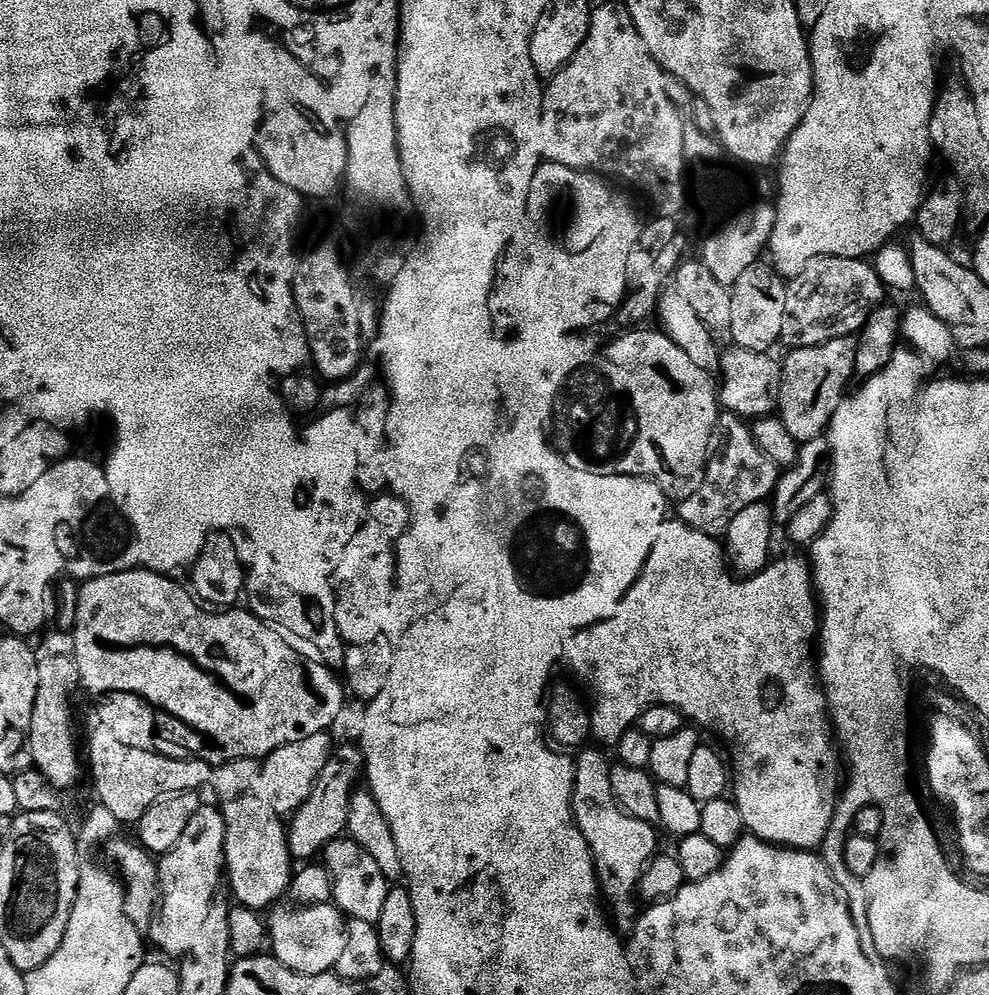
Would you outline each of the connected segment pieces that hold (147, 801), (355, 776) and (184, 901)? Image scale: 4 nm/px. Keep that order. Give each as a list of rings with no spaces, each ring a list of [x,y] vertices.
[[[100,730],[97,733],[91,741],[96,747],[96,752],[86,752],[86,764],[87,767],[88,764],[92,767],[92,784],[96,787],[97,798],[100,799],[97,800],[99,807],[110,810],[110,814],[114,814],[114,818],[118,818],[121,825],[139,825],[142,814],[146,814],[149,806],[161,796],[173,796],[176,792],[196,792],[205,789],[210,782],[213,767],[205,760],[179,760],[166,757],[160,752],[124,746],[107,731]]]
[[[355,743],[344,744],[335,749],[328,757],[326,766],[318,774],[314,786],[310,790],[310,798],[306,798],[304,805],[291,813],[290,823],[287,825],[288,849],[292,852],[292,859],[296,862],[308,862],[319,857],[333,840],[339,840],[345,835],[348,827],[348,810],[350,798],[357,791],[364,771],[364,757]]]
[[[211,807],[199,808],[187,823],[182,838],[178,838],[169,852],[163,853],[158,860],[158,915],[150,931],[153,942],[175,958],[191,952],[192,943],[205,931],[208,915],[214,906],[215,900],[212,899],[216,896],[216,887],[222,884],[226,826],[223,811],[219,807]]]

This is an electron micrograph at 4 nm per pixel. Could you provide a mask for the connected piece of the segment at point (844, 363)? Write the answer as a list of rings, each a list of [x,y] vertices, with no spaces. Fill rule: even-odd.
[[[841,338],[826,341],[825,344],[810,346],[809,348],[794,348],[787,353],[789,355],[782,360],[780,370],[780,403],[778,415],[780,421],[794,434],[798,441],[813,440],[824,436],[828,430],[828,423],[834,418],[841,400],[849,391],[848,383],[854,380],[856,370],[856,340]]]

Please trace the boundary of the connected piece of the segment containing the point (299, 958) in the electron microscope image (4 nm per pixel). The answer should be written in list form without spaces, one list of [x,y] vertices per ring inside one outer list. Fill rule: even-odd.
[[[335,903],[309,904],[271,909],[272,917],[266,920],[266,936],[270,941],[271,955],[276,957],[282,966],[307,976],[322,976],[331,973],[336,967],[338,954],[344,949],[346,920]]]

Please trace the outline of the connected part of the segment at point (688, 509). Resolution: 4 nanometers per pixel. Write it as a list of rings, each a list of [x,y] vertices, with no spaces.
[[[724,412],[720,421],[716,424],[715,444],[711,449],[708,462],[704,466],[704,481],[683,502],[677,503],[675,507],[684,515],[684,524],[699,532],[705,532],[707,536],[727,533],[730,522],[738,518],[746,506],[763,504],[776,490],[776,484],[780,481],[781,469],[776,467],[762,450],[758,450],[758,442],[754,442],[751,427],[733,412]]]

